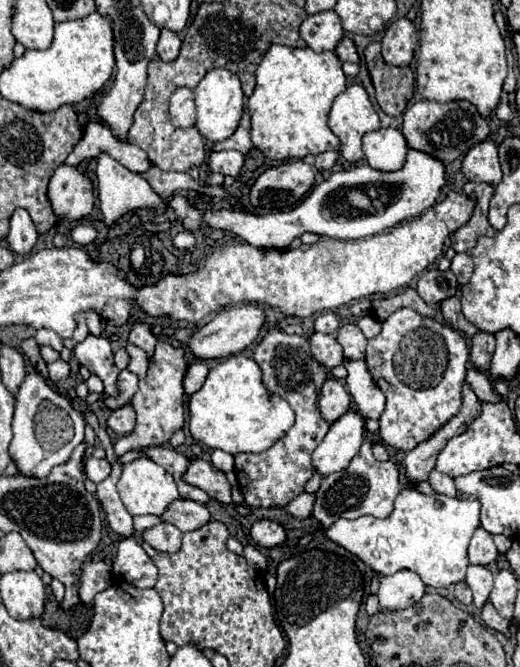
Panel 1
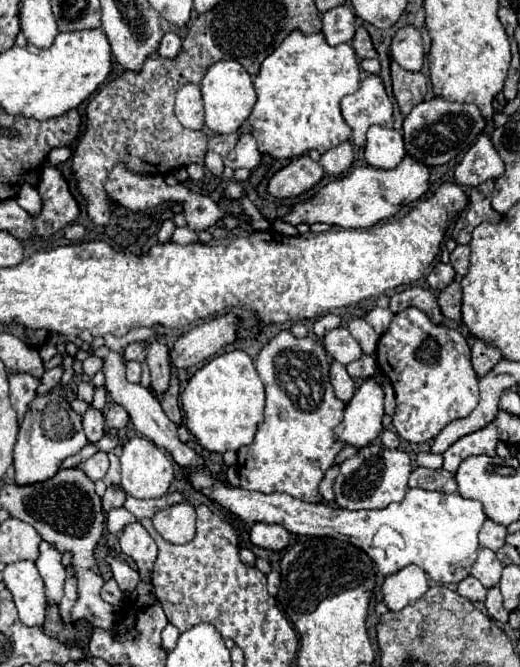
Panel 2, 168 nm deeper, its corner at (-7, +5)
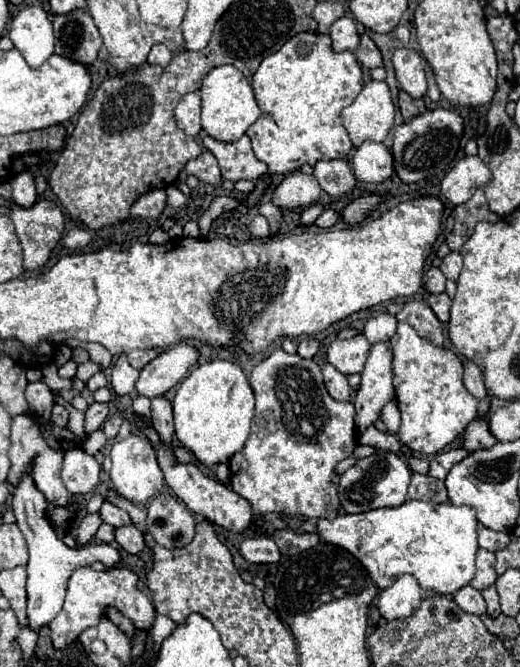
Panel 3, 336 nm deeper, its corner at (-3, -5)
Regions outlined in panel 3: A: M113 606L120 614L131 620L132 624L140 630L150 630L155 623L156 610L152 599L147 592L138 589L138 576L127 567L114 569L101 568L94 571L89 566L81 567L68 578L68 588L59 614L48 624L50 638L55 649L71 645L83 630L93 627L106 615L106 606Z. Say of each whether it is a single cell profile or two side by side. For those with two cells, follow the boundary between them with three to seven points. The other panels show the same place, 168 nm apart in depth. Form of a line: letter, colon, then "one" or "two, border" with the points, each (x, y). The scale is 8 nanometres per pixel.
A: one

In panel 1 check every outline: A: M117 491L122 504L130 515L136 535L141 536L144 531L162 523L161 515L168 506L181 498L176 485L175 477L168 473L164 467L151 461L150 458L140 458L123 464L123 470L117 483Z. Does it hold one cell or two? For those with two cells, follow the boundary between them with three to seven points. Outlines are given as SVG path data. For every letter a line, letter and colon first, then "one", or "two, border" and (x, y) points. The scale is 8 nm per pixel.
A: two, border (133, 516), (135, 514), (151, 513), (160, 517)

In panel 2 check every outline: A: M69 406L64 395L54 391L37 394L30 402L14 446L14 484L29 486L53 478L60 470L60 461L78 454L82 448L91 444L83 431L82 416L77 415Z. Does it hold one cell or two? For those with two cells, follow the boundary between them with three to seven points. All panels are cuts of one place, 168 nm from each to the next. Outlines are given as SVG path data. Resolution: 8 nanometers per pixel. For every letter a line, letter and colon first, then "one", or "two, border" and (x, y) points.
A: one

